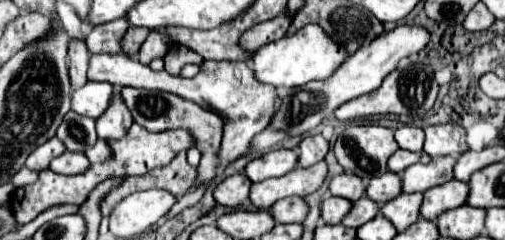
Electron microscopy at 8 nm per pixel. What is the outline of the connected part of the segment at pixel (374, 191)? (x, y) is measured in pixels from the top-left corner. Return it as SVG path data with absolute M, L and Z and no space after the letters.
M386 172L382 176L374 176L368 182L366 194L368 198L372 198L378 204L384 204L392 198L396 198L402 192L402 178L394 172Z

